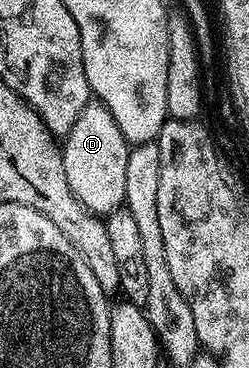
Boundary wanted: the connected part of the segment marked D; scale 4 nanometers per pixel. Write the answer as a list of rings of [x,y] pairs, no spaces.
[[[97,101],[87,103],[65,136],[60,150],[64,177],[68,177],[72,193],[91,215],[105,217],[125,204],[124,173],[128,170],[130,148],[131,144],[120,133],[120,125],[116,125],[116,117],[112,117],[107,107]]]

